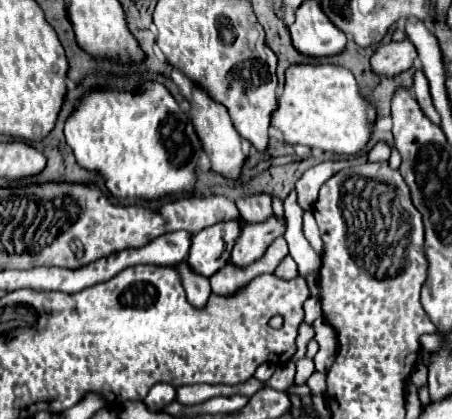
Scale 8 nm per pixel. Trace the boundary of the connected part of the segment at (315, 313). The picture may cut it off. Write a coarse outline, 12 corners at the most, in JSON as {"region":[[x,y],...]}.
{"region":[[310,297],[304,303],[306,323],[312,325],[322,317],[318,297]]}

